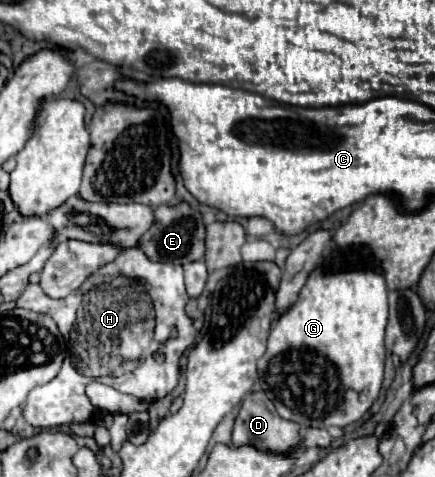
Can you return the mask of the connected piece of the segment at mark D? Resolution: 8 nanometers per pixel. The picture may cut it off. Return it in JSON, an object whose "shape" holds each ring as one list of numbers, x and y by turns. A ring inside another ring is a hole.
{"shape":[[253,392,251,398,243,400,233,426,233,446,255,446,261,452,289,456,295,448,301,446,301,440,303,436,299,424,291,420,283,420,263,392]]}

